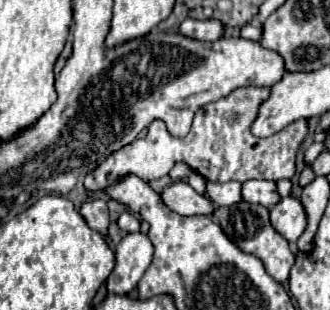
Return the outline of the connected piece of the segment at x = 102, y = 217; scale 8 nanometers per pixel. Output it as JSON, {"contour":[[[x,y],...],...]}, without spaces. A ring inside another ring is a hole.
{"contour":[[[93,197],[93,199],[85,201],[85,203],[81,205],[81,211],[79,211],[79,213],[83,215],[83,219],[87,221],[87,225],[89,225],[91,229],[97,229],[97,231],[99,231],[101,235],[105,235],[105,239],[109,241],[109,237],[107,237],[109,213],[107,213],[107,203],[105,203],[103,199]]]}

